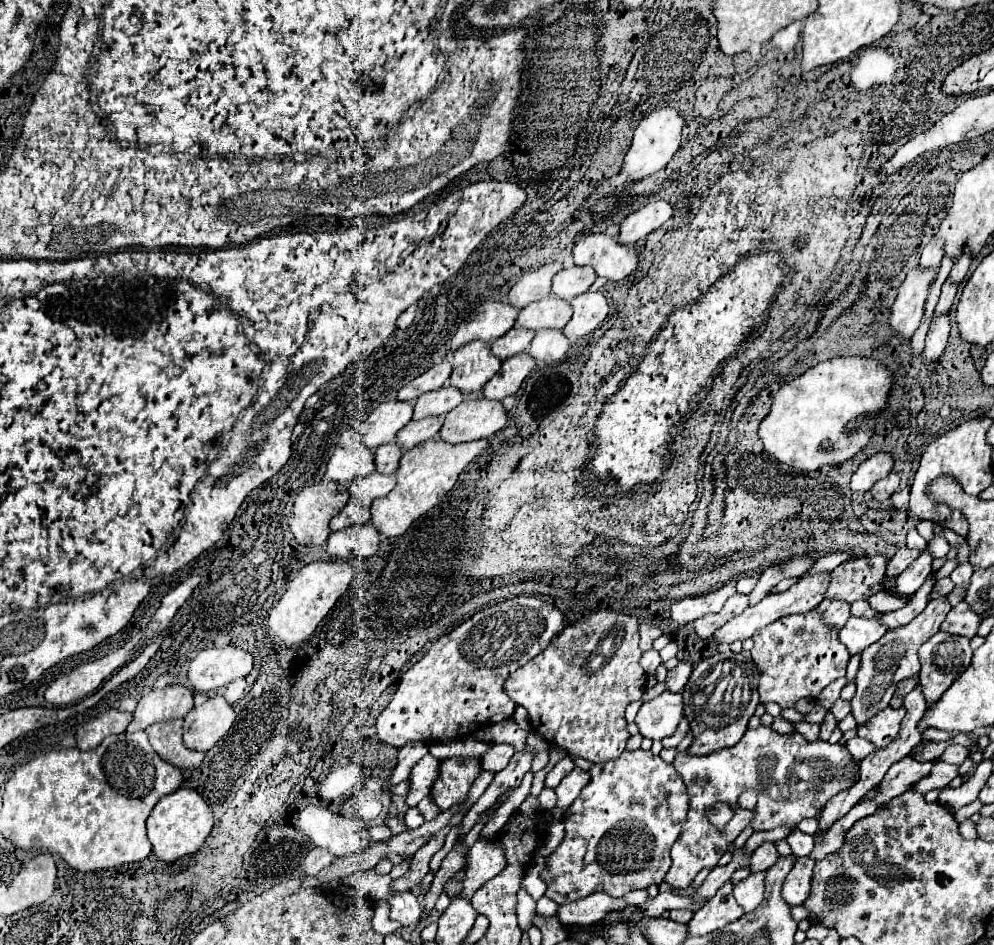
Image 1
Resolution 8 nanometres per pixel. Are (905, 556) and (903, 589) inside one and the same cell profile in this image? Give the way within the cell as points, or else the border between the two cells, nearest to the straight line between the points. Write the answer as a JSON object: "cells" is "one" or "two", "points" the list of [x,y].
{"cells":"two","points":[[894,579],[907,566],[910,566],[920,556],[920,553]]}

